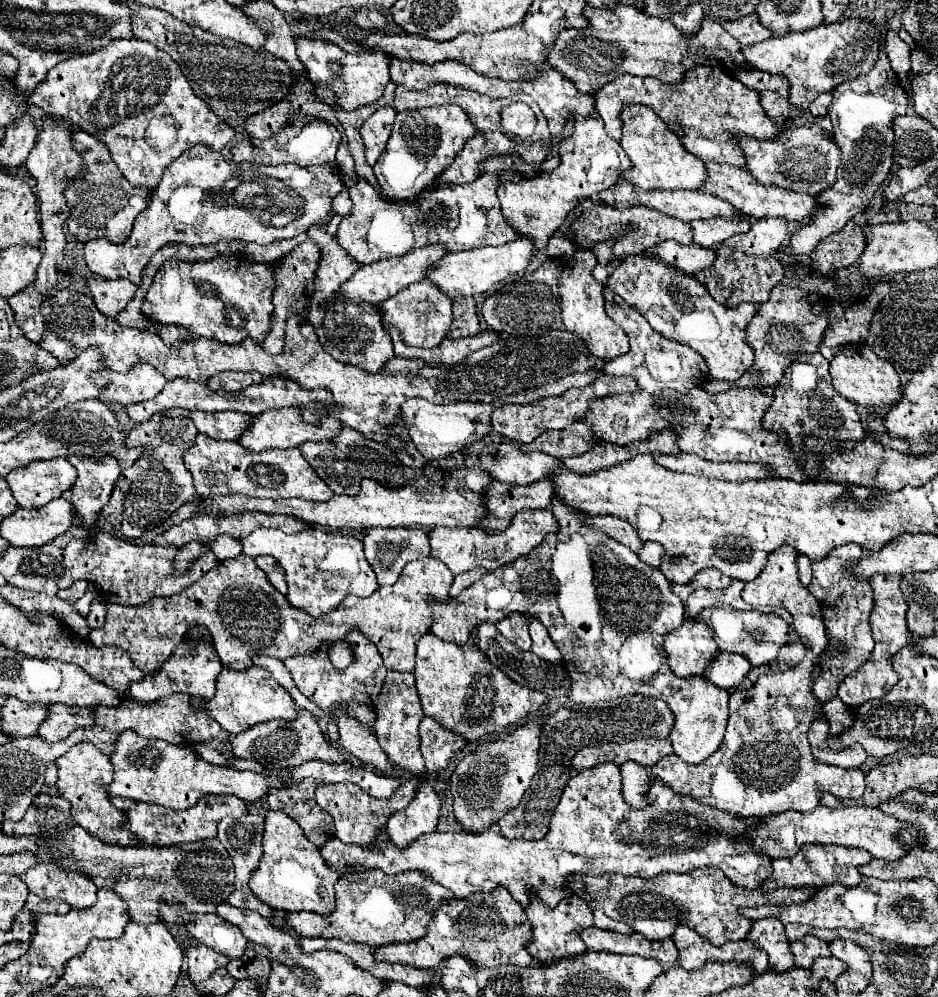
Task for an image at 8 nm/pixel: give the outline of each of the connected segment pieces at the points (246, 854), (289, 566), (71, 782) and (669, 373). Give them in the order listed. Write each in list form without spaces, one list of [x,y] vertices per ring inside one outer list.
[[[250,811],[246,813],[246,817],[240,817],[238,821],[234,821],[232,817],[224,817],[218,823],[218,839],[222,845],[226,845],[226,851],[230,853],[232,861],[234,861],[234,869],[236,869],[236,881],[234,881],[234,893],[228,897],[230,905],[234,907],[246,907],[246,909],[254,909],[258,911],[262,917],[270,917],[270,907],[262,901],[258,901],[258,897],[252,895],[250,887],[248,887],[248,879],[250,873],[258,867],[258,861],[262,857],[262,825],[264,825],[264,817],[258,811]]]
[[[310,527],[308,531],[286,535],[278,529],[256,529],[242,539],[242,551],[250,557],[272,555],[286,571],[286,597],[290,605],[312,617],[322,617],[324,613],[336,609],[346,595],[370,597],[378,589],[376,575],[364,557],[362,541],[350,533],[326,533]]]
[[[78,743],[74,745],[64,757],[58,757],[58,791],[60,795],[72,803],[72,819],[82,825],[92,837],[98,837],[110,845],[126,845],[126,847],[140,847],[142,841],[130,833],[130,825],[126,825],[126,815],[110,805],[107,786],[112,781],[112,763],[110,759],[92,743]]]
[[[604,289],[604,301],[606,301],[606,313],[610,315],[610,319],[616,325],[620,325],[630,339],[630,351],[626,355],[606,361],[604,365],[606,375],[634,377],[634,381],[638,381],[638,387],[648,393],[660,393],[664,389],[674,389],[682,395],[690,393],[692,387],[704,387],[710,381],[710,373],[708,373],[708,367],[702,355],[698,355],[688,345],[682,345],[678,341],[666,339],[664,335],[656,333],[648,325],[648,321],[638,311],[634,311],[630,305],[626,305],[612,289]]]

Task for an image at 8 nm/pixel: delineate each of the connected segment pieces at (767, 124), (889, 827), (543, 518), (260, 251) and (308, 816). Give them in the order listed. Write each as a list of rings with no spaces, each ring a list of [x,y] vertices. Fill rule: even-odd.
[[[696,65],[694,69],[684,73],[682,81],[674,85],[662,85],[662,81],[654,81],[654,77],[616,77],[614,81],[610,81],[610,85],[606,83],[596,93],[596,111],[604,119],[606,133],[618,141],[620,101],[650,105],[658,113],[658,117],[662,117],[670,125],[670,129],[682,137],[684,147],[704,163],[716,161],[744,167],[746,159],[736,147],[734,139],[738,133],[756,139],[774,139],[778,135],[778,129],[766,117],[758,97],[760,95],[756,91],[744,87],[724,69],[718,69],[716,65]]]
[[[818,805],[810,813],[788,809],[786,813],[778,813],[774,817],[764,817],[754,827],[750,827],[742,837],[734,837],[734,843],[736,845],[746,843],[756,851],[766,853],[770,859],[794,857],[800,851],[802,843],[804,845],[806,843],[824,843],[824,845],[836,843],[836,845],[866,849],[876,859],[896,861],[902,855],[906,855],[910,849],[894,839],[894,835],[904,827],[906,825],[902,821],[898,821],[896,817],[884,815],[876,807],[870,809],[866,805],[852,805],[852,807],[842,807],[842,809],[830,809],[830,807]]]
[[[522,511],[514,517],[514,521],[504,529],[502,533],[486,533],[486,529],[470,527],[470,529],[450,529],[450,527],[434,527],[430,537],[430,555],[440,559],[454,575],[464,573],[474,567],[484,567],[488,571],[494,571],[518,557],[528,555],[532,549],[536,549],[546,535],[558,533],[558,523],[552,515],[552,511]]]
[[[306,233],[296,235],[292,239],[284,239],[284,241],[274,241],[270,245],[259,245],[258,243],[248,243],[246,245],[246,253],[250,255],[252,261],[274,261],[278,257],[284,257],[284,253],[290,253],[296,245],[300,245],[306,239]]]
[[[304,779],[294,787],[274,789],[268,797],[268,807],[274,811],[284,811],[288,817],[292,817],[302,827],[308,841],[312,841],[316,847],[322,847],[334,837],[332,817],[314,799],[314,781]]]

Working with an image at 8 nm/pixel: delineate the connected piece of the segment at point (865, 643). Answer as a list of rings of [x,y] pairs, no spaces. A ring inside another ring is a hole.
[[[840,545],[838,549],[834,549],[828,557],[824,557],[822,561],[812,561],[812,583],[808,585],[810,593],[814,597],[818,597],[818,601],[822,603],[822,615],[824,615],[824,625],[826,625],[826,633],[828,633],[828,643],[832,645],[832,649],[824,649],[822,657],[820,657],[820,675],[814,681],[814,695],[820,701],[828,701],[836,695],[838,689],[838,681],[842,681],[842,677],[854,673],[862,661],[866,661],[866,657],[872,653],[874,649],[874,639],[870,635],[870,611],[872,611],[872,587],[868,581],[850,581],[844,579],[844,565],[854,563],[854,559],[862,557],[862,547],[860,545]]]

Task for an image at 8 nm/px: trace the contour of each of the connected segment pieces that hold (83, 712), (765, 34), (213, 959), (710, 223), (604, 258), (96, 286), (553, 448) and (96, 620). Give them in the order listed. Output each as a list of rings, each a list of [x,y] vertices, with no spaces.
[[[50,705],[46,711],[46,721],[38,727],[38,737],[44,741],[60,741],[68,737],[78,727],[88,727],[94,723],[94,711],[84,707],[66,707],[66,705]]]
[[[752,13],[752,15],[746,15],[742,17],[740,21],[730,21],[730,23],[724,23],[724,29],[736,37],[736,41],[740,45],[754,45],[754,43],[760,43],[760,41],[766,41],[772,37],[772,33],[768,29],[764,29],[758,21],[758,15]]]
[[[196,945],[186,949],[186,959],[188,959],[188,971],[190,971],[190,981],[204,981],[208,979],[218,967],[226,967],[230,959],[218,951],[212,951],[206,945]]]
[[[714,217],[714,219],[704,219],[704,221],[692,221],[692,231],[694,231],[694,243],[702,245],[702,247],[718,247],[722,241],[726,241],[732,235],[738,233],[748,233],[750,229],[750,217],[746,217],[744,221],[736,223],[724,217]]]
[[[604,241],[604,243],[598,243],[598,245],[594,247],[594,253],[596,253],[596,257],[598,257],[598,261],[600,261],[602,265],[606,265],[610,259],[614,259],[612,253],[610,253],[610,249],[612,249],[612,241]]]
[[[88,277],[88,289],[92,293],[92,299],[96,301],[96,307],[106,317],[116,317],[116,313],[120,313],[136,293],[136,285],[126,279],[110,281],[102,277]]]
[[[576,421],[560,431],[546,431],[538,435],[530,445],[520,447],[522,451],[544,451],[558,459],[578,457],[584,451],[590,451],[596,445],[592,427],[582,421]]]
[[[92,601],[90,605],[90,613],[88,613],[88,625],[90,627],[102,627],[104,625],[104,617],[106,617],[106,603],[104,601]]]

